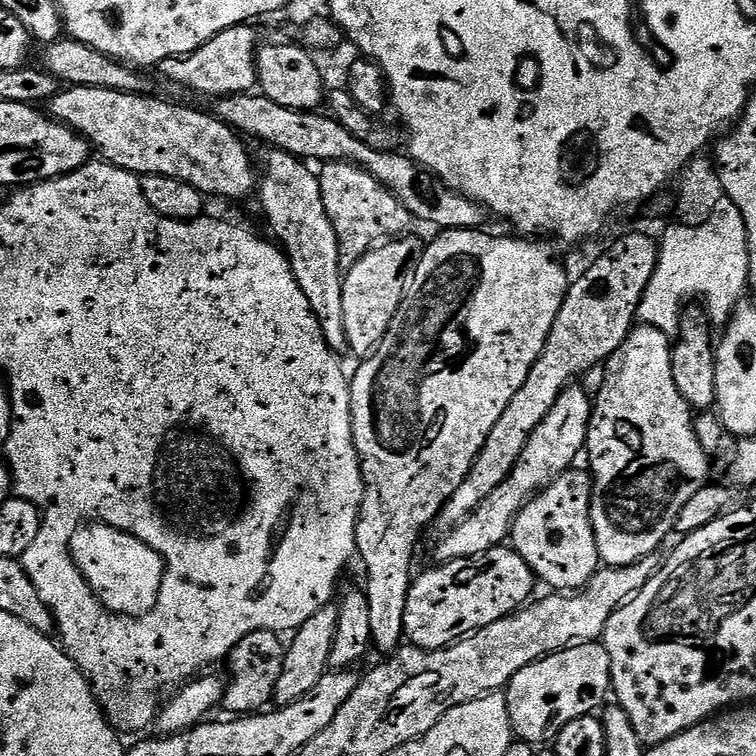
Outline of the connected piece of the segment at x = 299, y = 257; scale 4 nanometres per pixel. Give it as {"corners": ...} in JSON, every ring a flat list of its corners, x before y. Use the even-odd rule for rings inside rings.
{"corners":[[275,150,265,151,264,172,262,168,262,175,258,180,258,196,260,192,260,204,264,207,264,216,268,219,268,224,272,227,272,232,277,236,279,247,282,249,285,256,288,257,290,266,294,270,294,278,298,278,298,286,302,286,302,294,306,294,306,298,310,302,310,310,314,310,314,314,318,318,318,326,322,326,322,334,326,338,326,342,331,346,332,351,337,354,344,354,348,352,348,339,346,338,346,321,342,314,342,286,344,285,344,278,342,275,342,265,340,262,340,247,338,246,338,234,334,230,334,226,330,222,330,218,326,214,326,206,322,202,322,190,320,189,320,178,315,171,311,172,309,165,303,160,297,160,296,157,291,156,289,152,277,152]]}

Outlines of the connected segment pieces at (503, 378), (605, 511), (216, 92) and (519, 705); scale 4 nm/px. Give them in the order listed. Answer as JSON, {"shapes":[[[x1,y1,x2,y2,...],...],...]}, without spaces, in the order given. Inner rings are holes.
{"shapes":[[[449,228,436,234,431,241,427,241,422,262,418,262,416,277,404,304,398,310,386,338,376,347,376,351,363,361,364,364,350,380,352,389,352,433,356,442,356,453,360,455,360,466,364,470,364,501,360,507,360,517,356,523,356,551,358,560,364,563,368,571,368,588,366,595,370,606,370,634,375,651,383,654,392,654,405,643,404,623,406,622,406,598,412,589,414,571,412,572,412,559,416,556,416,543,420,535,429,527,444,509,445,504,451,500,453,494,462,486,462,482,472,472,476,465,486,438,490,430,502,418,506,406,510,406,510,398,518,394,520,387,526,382,534,362,542,354,548,341,550,330,554,326,554,318,558,318,558,310,562,306,564,296,568,293,570,276,564,273,562,265,556,261,552,248,543,244,540,238,521,238,519,235,491,236,488,230,474,228]],[[637,323,622,342,622,346,618,346,618,350,614,350,614,354,606,362,600,393,595,393,594,396,592,421,588,427,588,443,586,445,586,456,592,459,590,472,594,477,592,481,592,525,596,535,596,545,600,551,600,559,610,568,630,566,637,564,642,558,657,555,661,551,659,548,663,546,664,539,676,532,676,519,682,514,686,502,690,502,690,498,694,498,694,494,698,494,698,490,702,490,710,480,710,476,708,476,710,458,698,443,698,434,694,434,694,409,686,402,686,398,682,398,682,394,678,394,678,386,674,386,672,345,673,341,670,339,669,333,652,324]],[[251,23,230,26,230,30,222,30,222,34,214,34,210,42,206,42,198,50,188,56,166,58,158,66,161,72,172,84,180,88,189,88,200,96,233,96,243,92,252,92,257,87,256,58,258,43,256,32]],[[577,642,563,648,561,652,552,652,549,656,535,660,530,666,522,666,522,670,514,674,506,689,508,713,515,739,525,740,533,746,541,746,540,744,546,743,547,740,548,743,555,741,556,735,562,730,562,726,566,726,566,722,593,715,605,703,603,700,607,696,609,699,611,692,610,654,600,642]]]}

